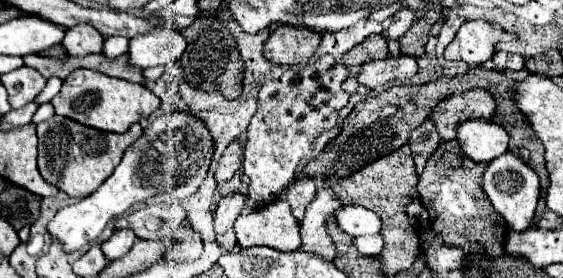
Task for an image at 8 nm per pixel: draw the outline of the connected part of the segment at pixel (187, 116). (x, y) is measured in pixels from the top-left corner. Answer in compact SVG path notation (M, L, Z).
M191 113L161 115L143 131L143 135L131 147L127 147L113 175L95 193L75 205L59 209L55 219L49 223L49 233L53 235L53 239L65 243L65 251L71 253L87 243L93 243L113 217L123 215L135 203L141 203L157 193L171 189L175 191L177 199L189 197L207 177L213 151L215 147L211 141L211 133L201 119Z

